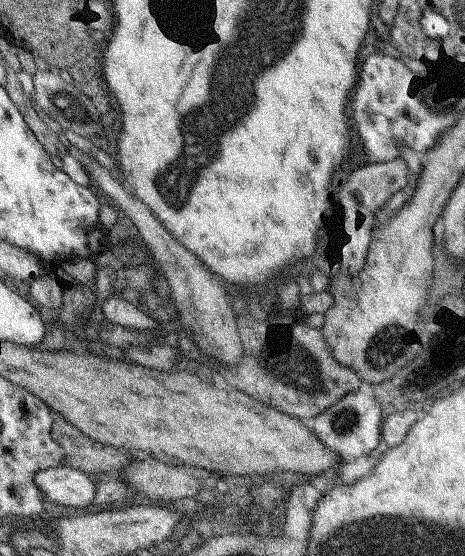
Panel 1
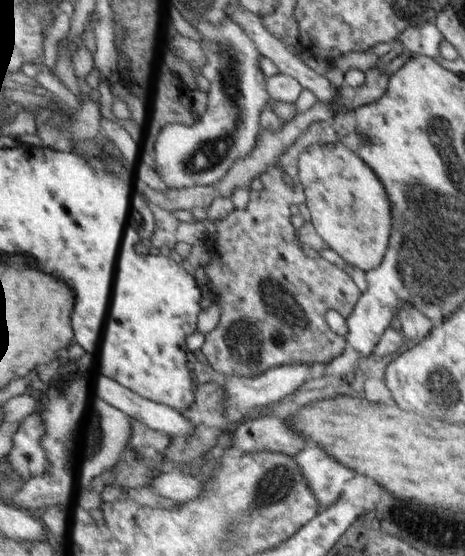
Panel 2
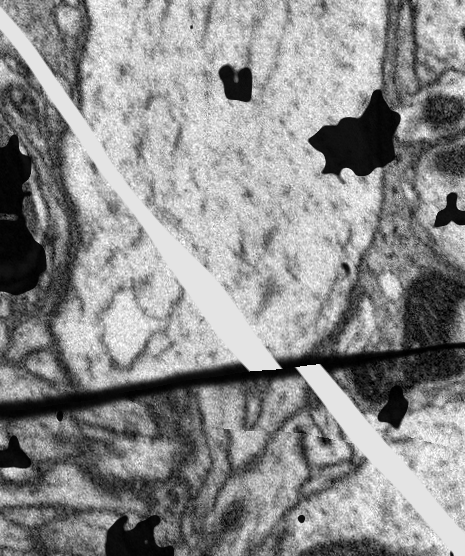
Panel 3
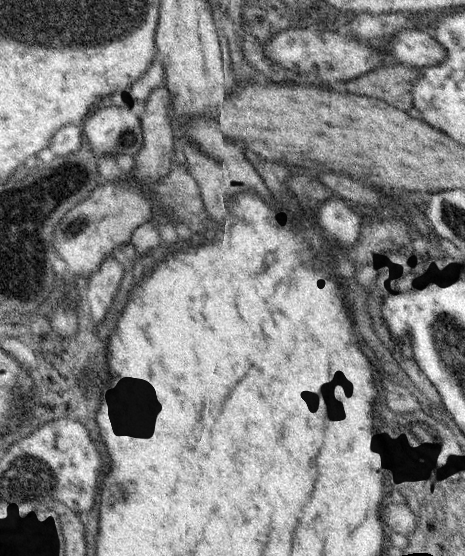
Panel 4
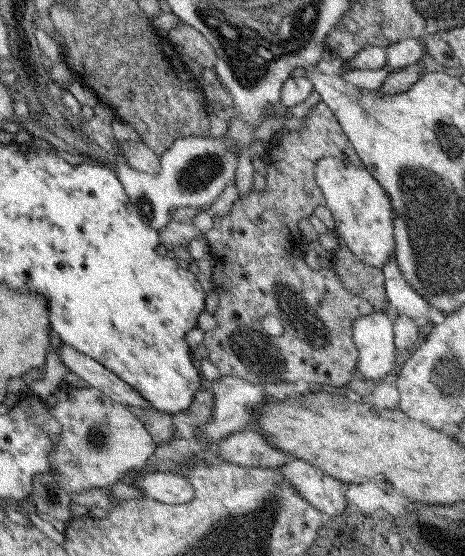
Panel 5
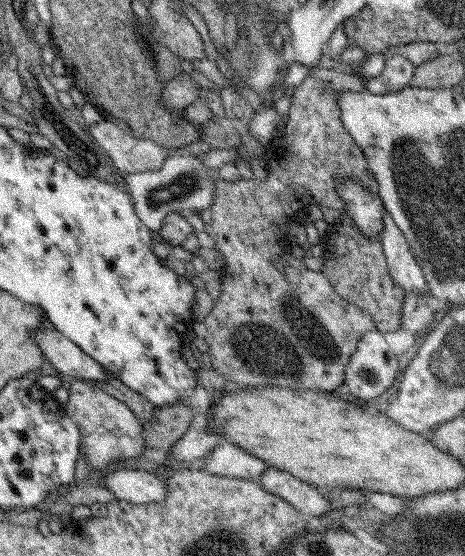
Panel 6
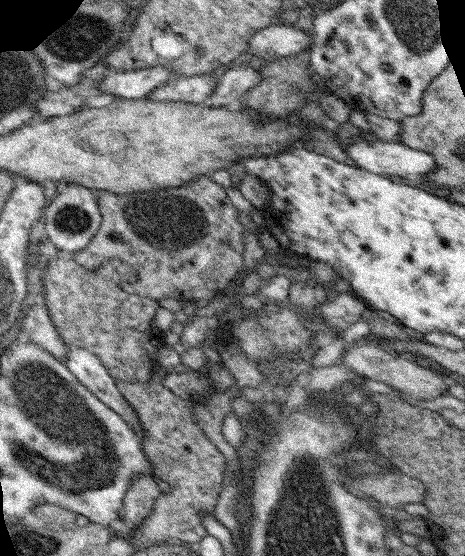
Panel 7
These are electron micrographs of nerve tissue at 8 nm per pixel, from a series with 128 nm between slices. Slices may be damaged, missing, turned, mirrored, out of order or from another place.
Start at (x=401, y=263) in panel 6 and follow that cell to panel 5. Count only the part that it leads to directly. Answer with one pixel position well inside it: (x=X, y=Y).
(x=400, y=294)

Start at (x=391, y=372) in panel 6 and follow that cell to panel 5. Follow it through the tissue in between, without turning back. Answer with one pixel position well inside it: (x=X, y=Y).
(x=374, y=333)

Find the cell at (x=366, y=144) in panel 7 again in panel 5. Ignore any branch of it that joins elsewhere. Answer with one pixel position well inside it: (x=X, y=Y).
(x=98, y=376)

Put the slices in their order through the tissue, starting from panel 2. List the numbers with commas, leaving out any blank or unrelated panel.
2, 5, 6, 7, 1, 4, 3

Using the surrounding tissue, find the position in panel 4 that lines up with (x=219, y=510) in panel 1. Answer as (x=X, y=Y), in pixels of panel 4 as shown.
(x=235, y=33)

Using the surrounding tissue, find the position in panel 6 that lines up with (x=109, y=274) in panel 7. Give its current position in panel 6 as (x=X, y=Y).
(x=348, y=322)

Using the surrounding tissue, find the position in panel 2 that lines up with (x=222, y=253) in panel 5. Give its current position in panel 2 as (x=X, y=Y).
(x=212, y=252)

